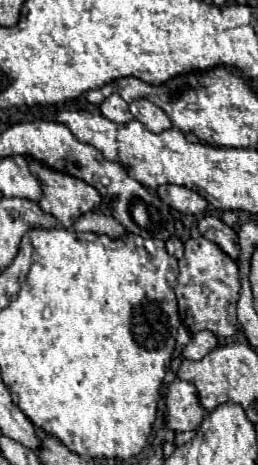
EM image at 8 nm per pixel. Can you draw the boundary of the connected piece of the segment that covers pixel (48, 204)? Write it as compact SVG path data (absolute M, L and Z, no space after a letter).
M29 160L31 172L35 172L37 180L43 186L43 198L39 206L43 212L55 216L63 228L73 228L73 222L87 212L97 212L101 204L101 196L95 188L85 184L83 180L75 180L73 176L63 176L59 172L51 172L43 168L43 164Z

